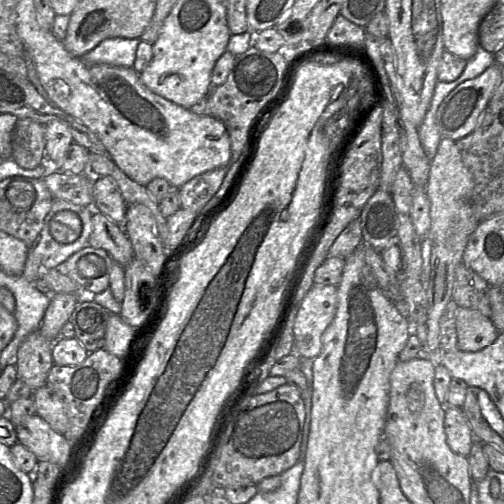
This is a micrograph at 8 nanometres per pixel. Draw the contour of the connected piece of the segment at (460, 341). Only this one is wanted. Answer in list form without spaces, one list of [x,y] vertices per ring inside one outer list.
[[[458,307],[455,328],[457,348],[463,352],[478,352],[491,345],[499,332],[490,318],[476,310]]]

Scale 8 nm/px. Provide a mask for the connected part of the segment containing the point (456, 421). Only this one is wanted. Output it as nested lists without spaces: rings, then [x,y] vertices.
[[[446,407],[444,431],[451,451],[467,458],[475,437],[462,409]]]

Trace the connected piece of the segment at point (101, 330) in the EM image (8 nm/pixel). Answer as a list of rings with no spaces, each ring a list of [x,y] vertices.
[[[93,300],[76,305],[69,321],[74,326],[75,338],[88,353],[104,347],[109,315],[107,309]]]

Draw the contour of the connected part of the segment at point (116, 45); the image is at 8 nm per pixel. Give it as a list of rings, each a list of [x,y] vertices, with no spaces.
[[[108,38],[84,55],[83,59],[91,65],[132,68],[140,41],[140,38]]]

